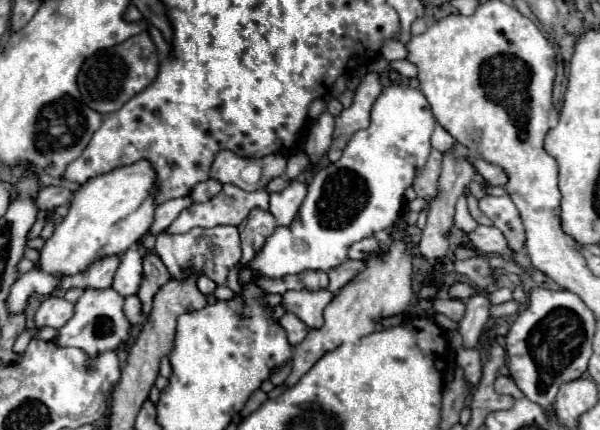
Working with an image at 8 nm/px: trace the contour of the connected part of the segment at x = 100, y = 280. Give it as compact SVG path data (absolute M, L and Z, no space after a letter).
M118 255L104 257L96 263L92 263L86 271L64 277L60 287L64 291L74 289L74 287L78 287L78 289L108 289L112 285L112 277L114 277L114 271L118 269L118 263L120 263Z

